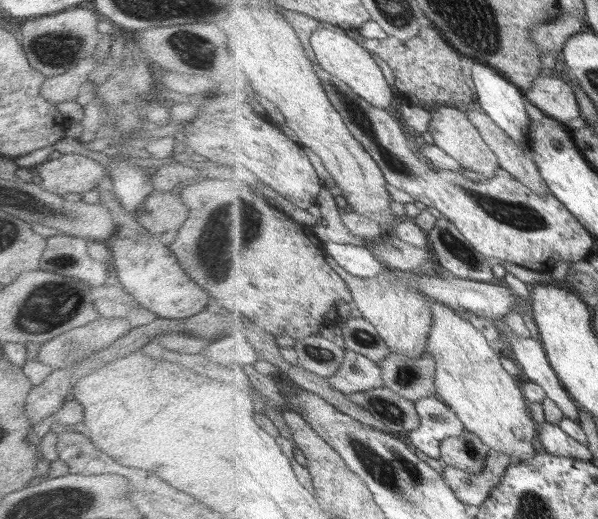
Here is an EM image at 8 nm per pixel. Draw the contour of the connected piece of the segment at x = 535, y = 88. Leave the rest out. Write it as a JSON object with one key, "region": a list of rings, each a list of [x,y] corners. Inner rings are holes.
{"region":[[[541,74],[533,80],[533,86],[523,93],[531,104],[554,120],[566,123],[581,117],[581,108],[573,88],[561,78]]]}

